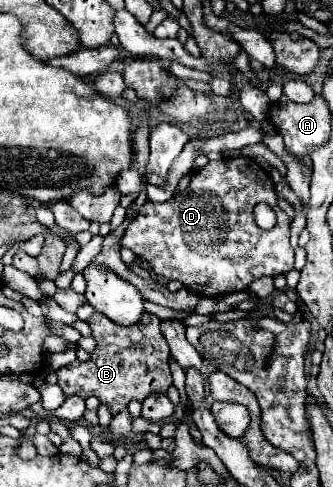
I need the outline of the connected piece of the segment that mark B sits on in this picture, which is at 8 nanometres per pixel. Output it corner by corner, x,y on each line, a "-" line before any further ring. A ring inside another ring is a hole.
94,312
87,323
96,340
94,352
90,352
88,362
74,362
56,372
58,386
64,396
80,396
90,398
96,396
102,404
106,404
116,416
126,410
130,400
142,402
150,394
166,392
172,386
172,376
168,368
168,344
160,332
160,320
150,314
150,322
140,322
134,326
120,326
108,320
104,314

